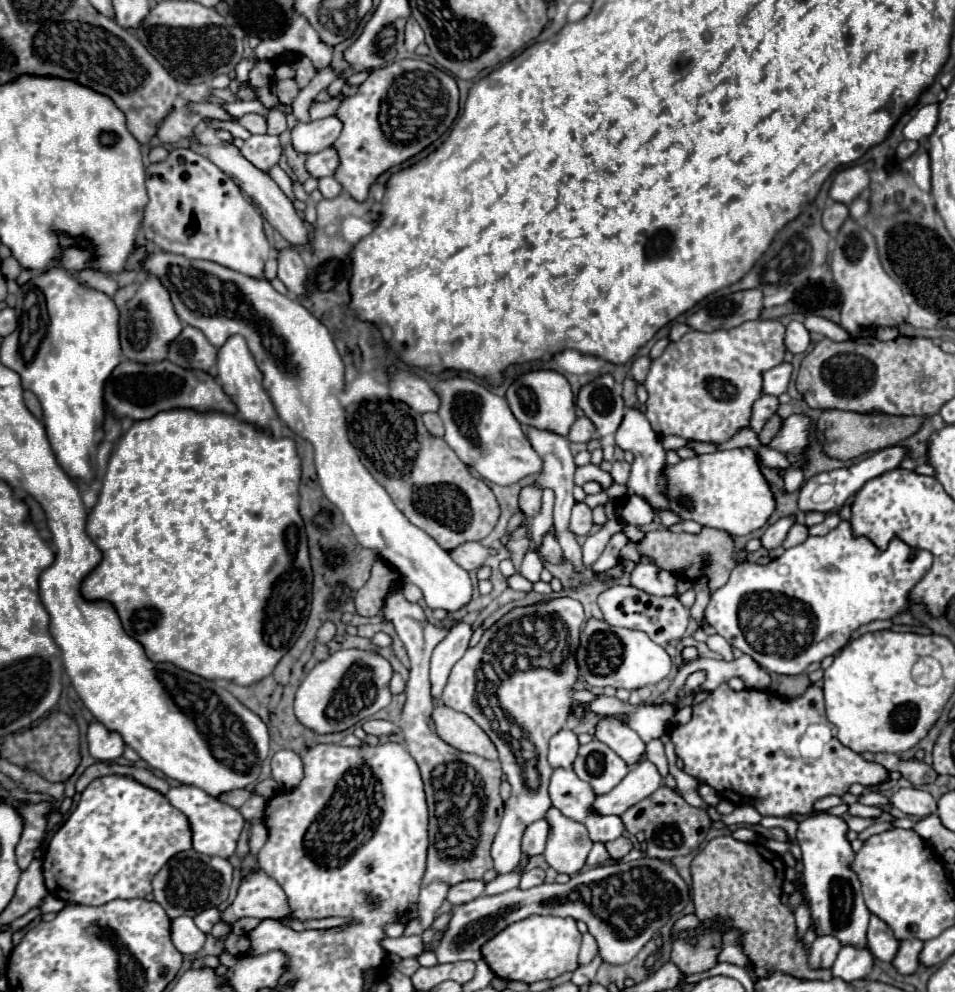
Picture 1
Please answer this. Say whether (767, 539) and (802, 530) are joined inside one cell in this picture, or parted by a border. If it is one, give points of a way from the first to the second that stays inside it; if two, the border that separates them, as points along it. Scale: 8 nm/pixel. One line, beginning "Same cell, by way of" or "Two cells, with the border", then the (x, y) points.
Two cells, with the border (782, 546), (784, 539), (786, 539), (786, 535), (788, 535), (788, 531), (790, 531), (790, 529), (797, 523)

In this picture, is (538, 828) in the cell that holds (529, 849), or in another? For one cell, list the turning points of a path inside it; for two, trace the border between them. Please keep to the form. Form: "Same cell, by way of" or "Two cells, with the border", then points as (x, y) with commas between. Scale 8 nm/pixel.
Same cell, by way of (534, 850)

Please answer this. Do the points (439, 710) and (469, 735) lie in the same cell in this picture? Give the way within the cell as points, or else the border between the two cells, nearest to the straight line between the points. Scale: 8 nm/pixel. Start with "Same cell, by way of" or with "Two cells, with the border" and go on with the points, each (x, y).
Same cell, by way of (453, 726)

